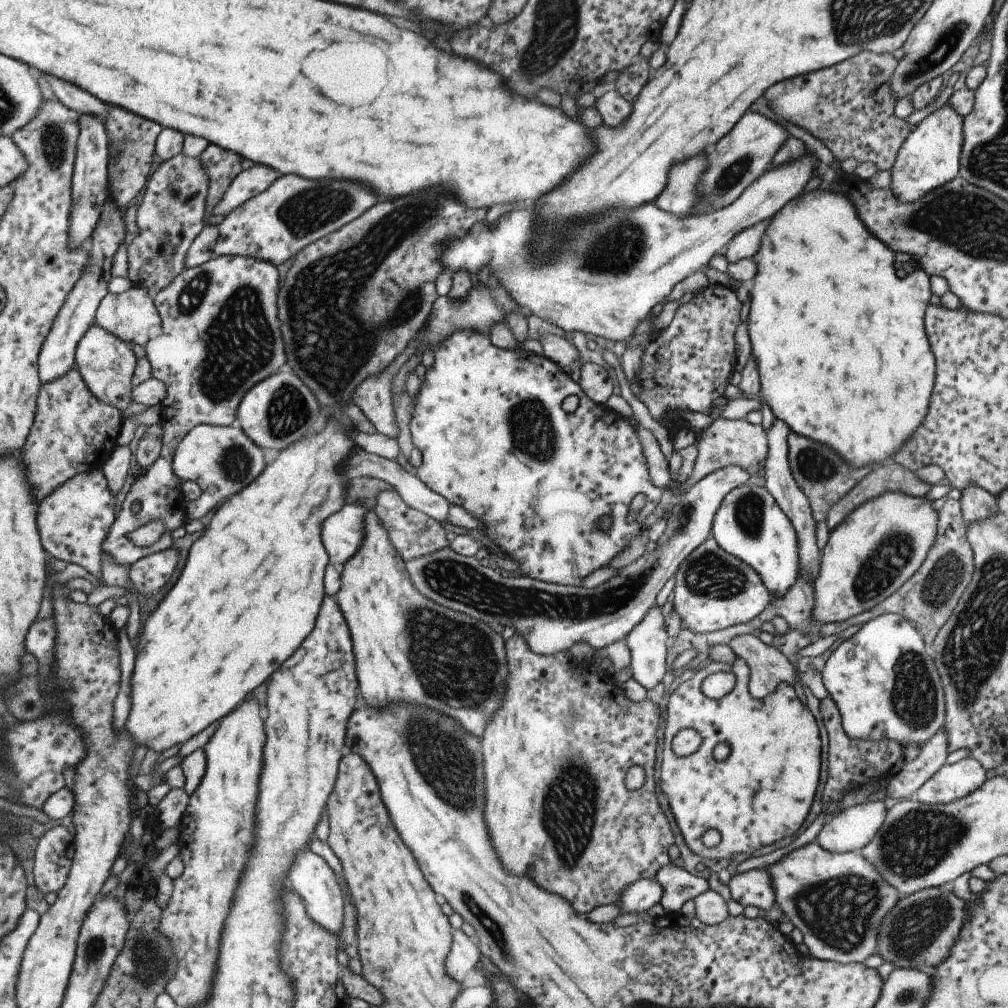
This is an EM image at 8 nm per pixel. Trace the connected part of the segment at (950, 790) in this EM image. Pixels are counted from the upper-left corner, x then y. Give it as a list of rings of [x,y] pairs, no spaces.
[[[965,757],[953,765],[944,764],[913,794],[925,805],[940,805],[967,796],[985,780],[985,769],[975,759]]]

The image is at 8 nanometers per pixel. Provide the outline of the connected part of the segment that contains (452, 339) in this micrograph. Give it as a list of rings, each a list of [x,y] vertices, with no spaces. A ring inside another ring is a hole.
[[[456,331],[443,339],[435,348],[433,365],[425,371],[423,381],[420,383],[418,394],[413,404],[413,413],[409,421],[409,430],[412,444],[422,456],[421,464],[415,469],[415,476],[430,488],[447,500],[449,505],[457,505],[476,518],[481,524],[480,533],[487,536],[494,546],[501,550],[504,557],[515,560],[519,572],[523,577],[529,577],[544,583],[555,583],[556,585],[569,585],[579,587],[581,580],[591,574],[593,570],[608,566],[610,560],[620,551],[626,548],[627,543],[641,532],[643,521],[653,510],[659,500],[663,489],[656,487],[649,478],[648,466],[645,462],[641,445],[639,444],[634,426],[626,421],[624,417],[598,405],[587,398],[567,373],[555,363],[548,361],[545,357],[535,353],[526,352],[519,348],[498,349],[491,345],[487,335],[475,331]],[[575,394],[578,398],[578,407],[572,413],[564,413],[561,402],[565,396]],[[635,494],[643,494],[646,503],[642,507],[634,522],[627,522],[627,510],[629,502]],[[602,519],[610,519],[610,525],[606,529],[600,527]]]

